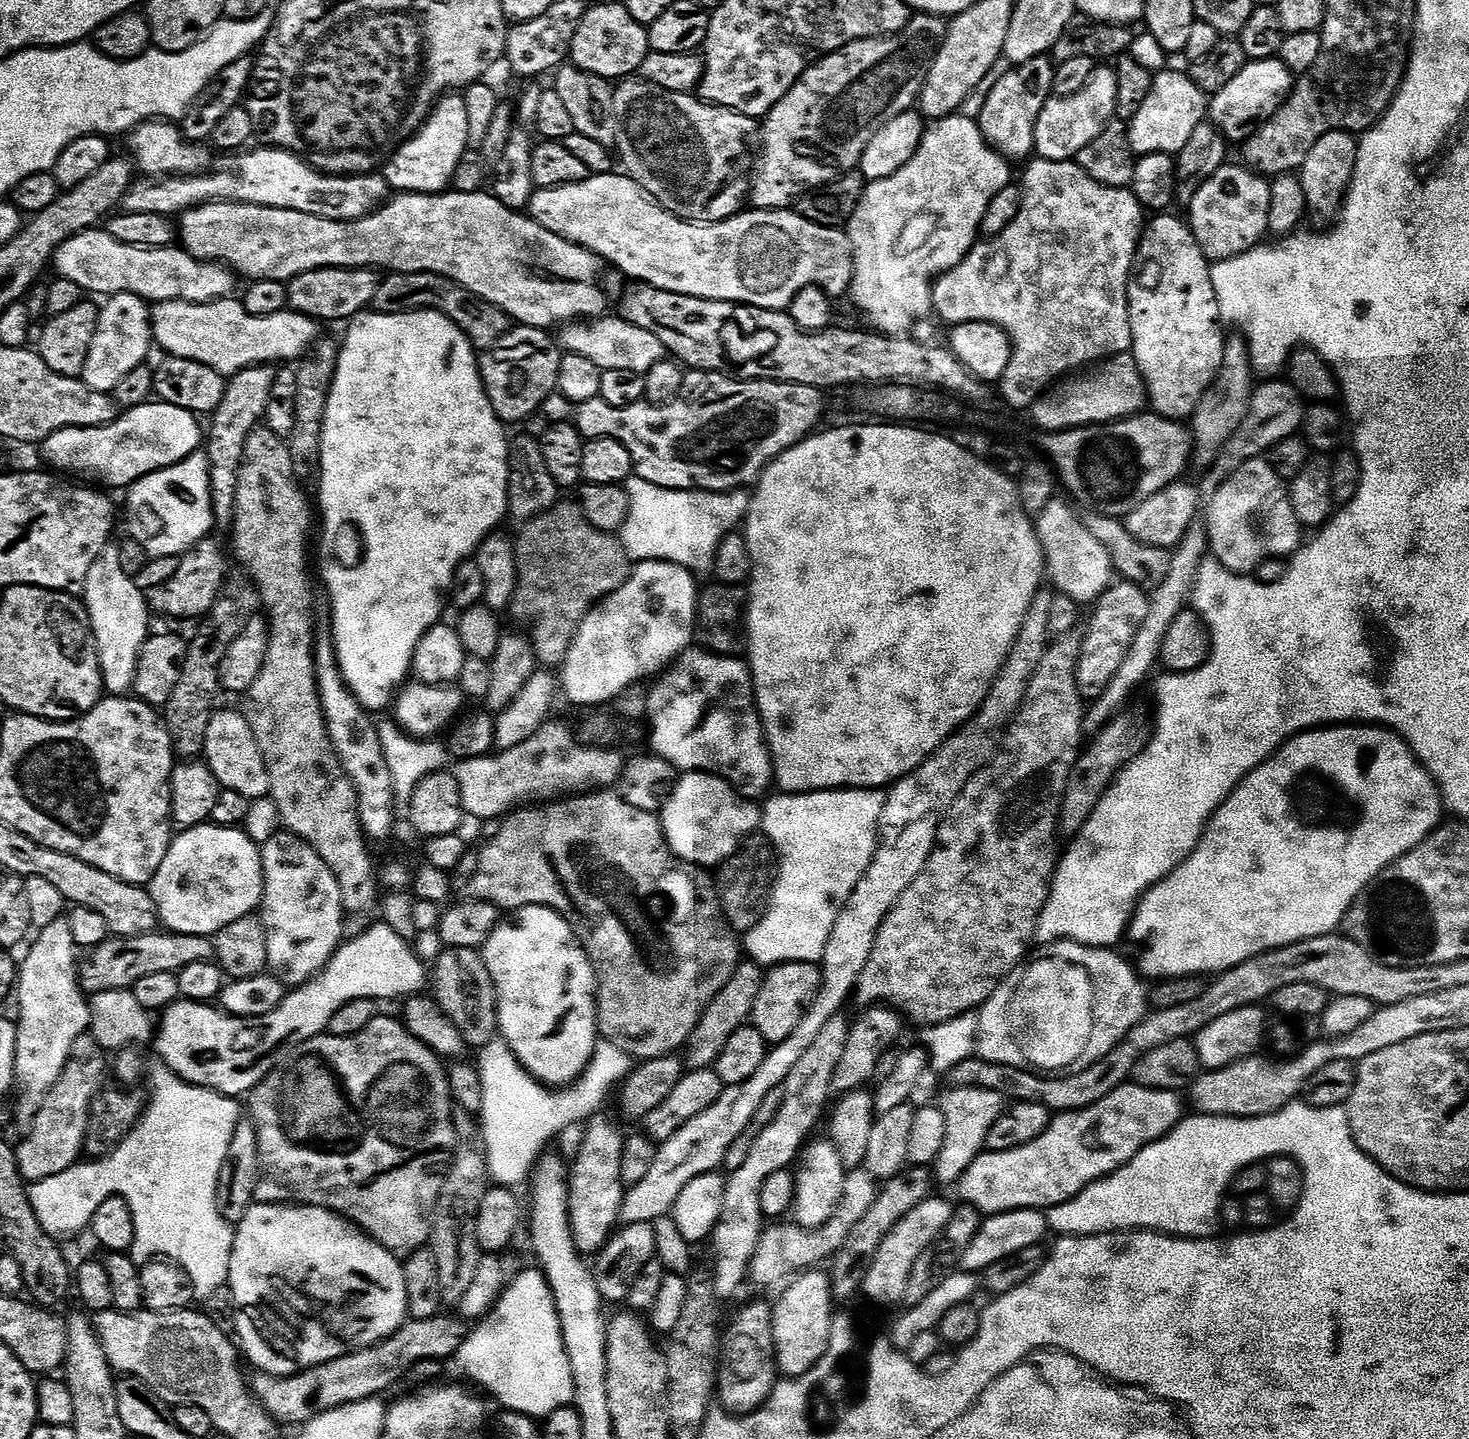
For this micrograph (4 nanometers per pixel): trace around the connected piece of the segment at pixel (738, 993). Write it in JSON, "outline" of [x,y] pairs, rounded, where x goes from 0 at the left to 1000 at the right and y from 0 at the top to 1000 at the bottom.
{"outline":[[[509,667],[504,668],[497,682],[487,691],[487,695],[479,703],[475,713],[470,717],[470,721],[466,726],[466,741],[472,743],[481,743],[487,740],[488,734],[491,732],[492,728],[497,723],[500,716],[505,714],[511,708],[513,696],[515,696],[517,686],[519,684],[520,675]]]}

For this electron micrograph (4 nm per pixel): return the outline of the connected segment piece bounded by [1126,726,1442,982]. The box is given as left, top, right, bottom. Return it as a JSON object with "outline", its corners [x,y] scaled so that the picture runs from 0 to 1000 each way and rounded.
{"outline":[[[899,505],[882,509],[861,531],[857,531],[841,546],[836,555],[822,571],[822,575],[817,580],[813,591],[796,609],[791,610],[777,623],[767,648],[767,655],[773,656],[773,672],[777,679],[784,682],[803,678],[820,678],[822,675],[830,677],[860,662],[884,653],[909,648],[914,643],[918,630],[922,627],[926,618],[941,604],[946,603],[952,595],[956,595],[963,588],[968,586],[981,572],[980,564],[982,565],[982,557],[977,542],[967,532],[958,516],[950,509],[941,505]]]}

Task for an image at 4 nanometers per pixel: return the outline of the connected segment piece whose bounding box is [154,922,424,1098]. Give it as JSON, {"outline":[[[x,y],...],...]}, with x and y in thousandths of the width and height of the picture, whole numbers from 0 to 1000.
{"outline":[[[261,641],[253,642],[248,648],[244,648],[240,653],[235,653],[217,677],[209,681],[208,684],[199,686],[194,691],[193,696],[180,706],[173,707],[157,706],[144,697],[123,694],[115,700],[112,700],[108,707],[108,716],[105,720],[106,731],[109,733],[108,739],[115,742],[122,751],[135,756],[142,756],[144,759],[150,759],[151,761],[159,763],[163,763],[165,759],[166,761],[171,760],[172,757],[175,756],[191,739],[191,732],[195,732],[211,721],[221,719],[225,707],[227,707],[227,704],[233,702],[236,696],[241,696],[244,694],[257,696],[261,695],[272,696],[278,692],[284,691],[288,687],[286,686],[289,684],[289,670],[283,665],[280,657],[278,654],[268,649],[268,646],[265,646],[264,642]]]}

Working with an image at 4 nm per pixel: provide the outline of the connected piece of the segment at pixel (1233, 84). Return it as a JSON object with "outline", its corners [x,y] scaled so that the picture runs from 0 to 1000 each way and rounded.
{"outline":[[[870,40],[865,42],[854,42],[848,44],[847,48],[843,51],[843,54],[839,54],[838,57],[835,57],[835,60],[832,60],[832,63],[829,63],[824,67],[821,79],[822,83],[830,92],[831,95],[837,99],[846,99],[852,94],[854,90],[861,82],[870,77],[876,69],[881,60],[881,54],[878,49],[875,49],[875,46],[873,46],[873,43]]]}

